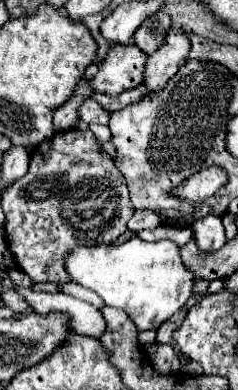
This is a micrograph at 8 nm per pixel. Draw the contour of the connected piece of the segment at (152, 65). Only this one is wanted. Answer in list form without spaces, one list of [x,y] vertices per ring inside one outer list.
[[[171,28],[167,32],[163,46],[155,54],[151,54],[145,64],[143,86],[149,94],[155,94],[165,88],[167,80],[179,70],[179,64],[185,62],[189,48],[189,38],[181,28]]]

